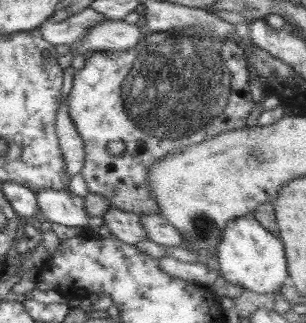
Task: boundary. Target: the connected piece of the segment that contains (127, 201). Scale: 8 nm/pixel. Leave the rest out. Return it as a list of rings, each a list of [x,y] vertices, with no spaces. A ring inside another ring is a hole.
[[[174,27],[164,32],[145,32],[145,39],[142,39],[138,45],[134,45],[132,49],[126,49],[120,53],[112,52],[95,52],[89,59],[85,59],[84,67],[75,70],[73,76],[73,86],[68,95],[68,115],[75,125],[78,136],[82,139],[84,145],[85,160],[80,175],[84,177],[89,193],[96,193],[108,199],[108,203],[115,208],[125,210],[126,212],[138,214],[160,214],[160,209],[156,205],[156,201],[150,197],[150,185],[148,185],[148,172],[150,166],[156,160],[162,159],[166,154],[172,154],[178,150],[184,150],[190,144],[197,144],[205,141],[210,137],[214,137],[222,132],[234,131],[246,126],[246,119],[250,115],[250,111],[254,108],[252,101],[252,93],[249,84],[249,72],[247,68],[247,59],[244,50],[234,41],[224,39],[224,41],[216,41],[208,31],[200,29],[200,27]],[[122,139],[126,141],[126,151],[120,157],[112,157],[106,151],[106,143],[108,141],[116,141]]]

